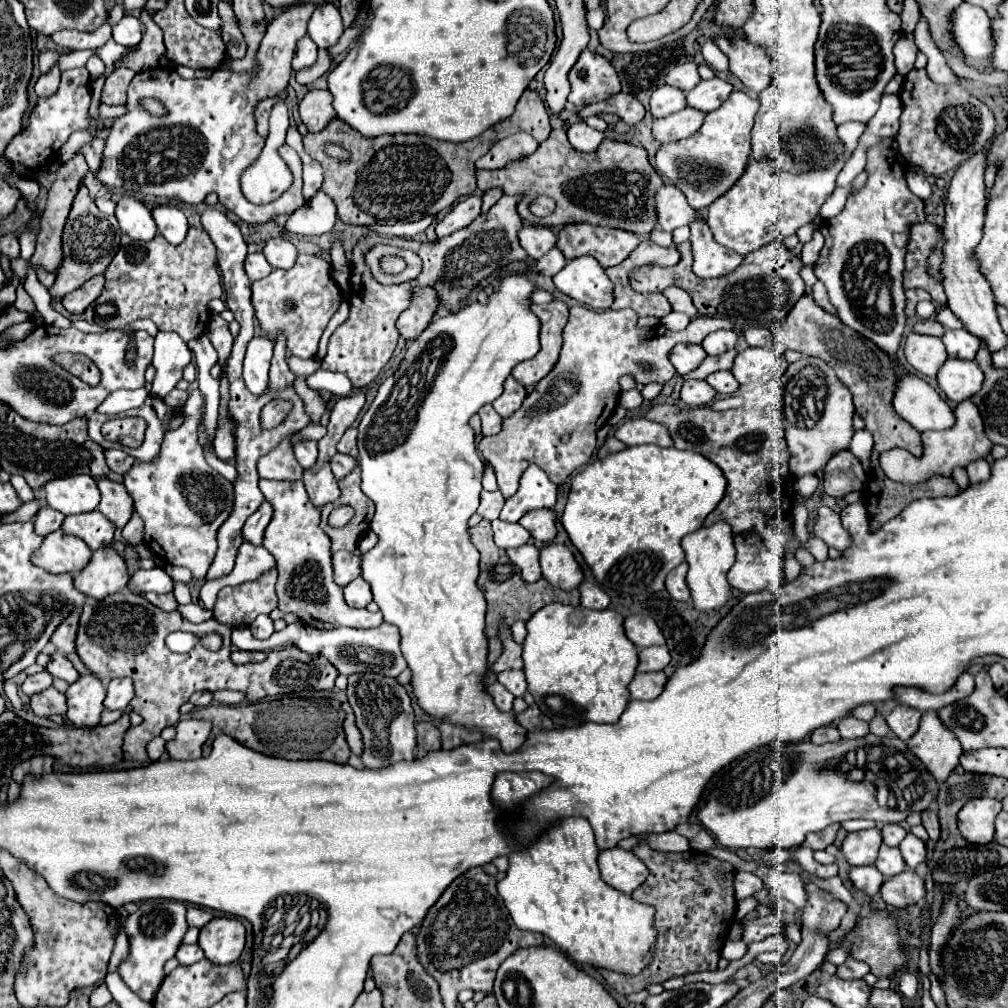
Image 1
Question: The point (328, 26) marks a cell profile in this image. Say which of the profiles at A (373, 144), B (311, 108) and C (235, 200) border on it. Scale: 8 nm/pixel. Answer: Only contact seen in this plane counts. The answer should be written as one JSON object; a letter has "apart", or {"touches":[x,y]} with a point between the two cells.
{"A":"apart","B":"apart","C":{"touches":[309,19]}}

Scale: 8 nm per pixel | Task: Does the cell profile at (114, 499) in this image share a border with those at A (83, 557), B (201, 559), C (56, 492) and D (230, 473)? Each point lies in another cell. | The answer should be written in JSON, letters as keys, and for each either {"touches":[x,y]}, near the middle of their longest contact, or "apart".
{"A":"apart","B":{"touches":[129,494]},"C":{"touches":[98,491]},"D":"apart"}

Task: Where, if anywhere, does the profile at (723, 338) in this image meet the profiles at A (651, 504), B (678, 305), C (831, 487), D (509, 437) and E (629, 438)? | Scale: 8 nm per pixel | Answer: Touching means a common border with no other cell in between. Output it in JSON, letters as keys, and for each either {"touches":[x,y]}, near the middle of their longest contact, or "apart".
{"A":"apart","B":"apart","C":"apart","D":{"touches":[715,330]},"E":"apart"}

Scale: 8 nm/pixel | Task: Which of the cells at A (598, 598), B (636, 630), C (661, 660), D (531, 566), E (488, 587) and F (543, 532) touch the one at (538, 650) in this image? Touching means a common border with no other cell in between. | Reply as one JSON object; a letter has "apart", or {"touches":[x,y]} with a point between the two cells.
{"A":{"touches":[592,608]},"B":{"touches":[626,634]},"C":{"touches":[637,660]},"D":"apart","E":{"touches":[536,611]},"F":"apart"}

